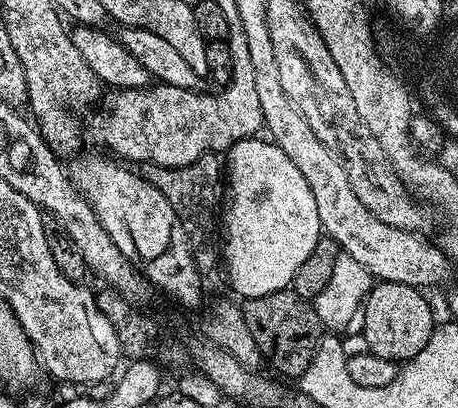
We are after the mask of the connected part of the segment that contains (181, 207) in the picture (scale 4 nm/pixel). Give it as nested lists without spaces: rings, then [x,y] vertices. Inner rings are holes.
[[[218,154],[202,155],[187,167],[155,167],[150,172],[151,184],[173,205],[175,216],[185,229],[195,263],[200,272],[208,273],[217,267],[217,208],[221,203],[221,159]],[[215,206],[216,211],[215,211]],[[215,231],[215,235],[214,235]]]

